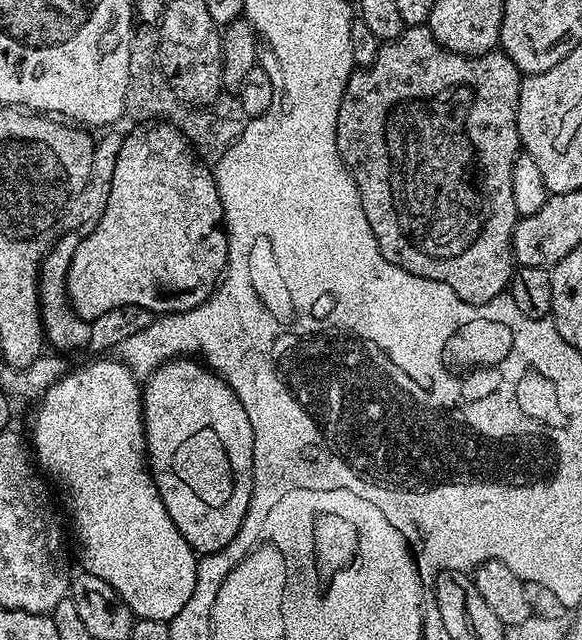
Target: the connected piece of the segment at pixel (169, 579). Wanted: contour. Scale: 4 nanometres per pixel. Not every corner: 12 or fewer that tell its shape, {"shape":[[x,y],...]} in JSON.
{"shape":[[119,360],[43,391],[31,445],[87,573],[171,622],[198,555]]}

